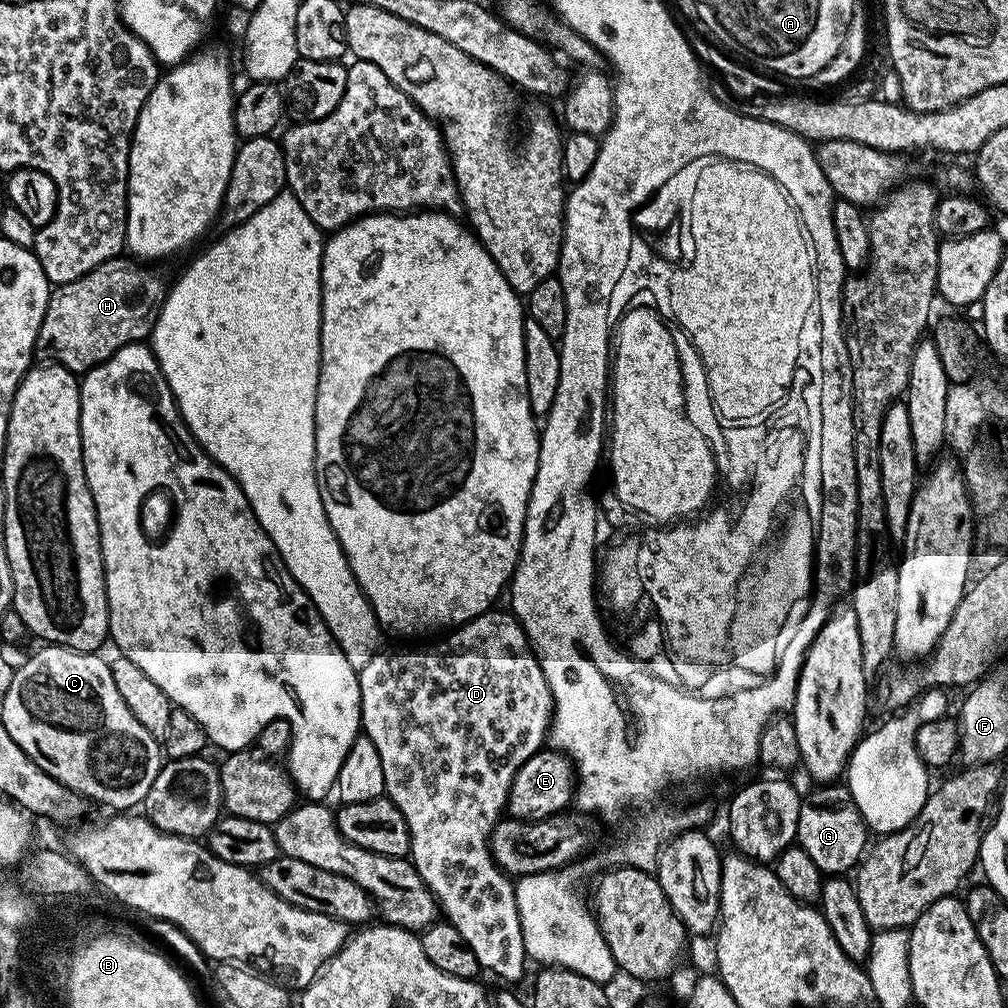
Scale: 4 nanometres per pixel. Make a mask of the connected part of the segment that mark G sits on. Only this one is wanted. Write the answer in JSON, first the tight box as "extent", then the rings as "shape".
{"extent":[795,782,870,874],"shape":[[[832,782],[827,786],[817,788],[820,788],[817,792],[803,797],[798,814],[795,843],[802,850],[806,850],[806,854],[810,854],[810,859],[814,862],[814,866],[818,866],[820,872],[825,874],[851,873],[859,865],[869,847],[870,831],[847,787]]]}

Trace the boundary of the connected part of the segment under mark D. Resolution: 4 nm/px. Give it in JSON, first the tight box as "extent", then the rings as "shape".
{"extent":[359,611,552,980],"shape":[[[511,611],[483,612],[478,618],[461,624],[459,628],[449,631],[437,644],[428,644],[425,648],[400,648],[397,652],[377,651],[366,666],[359,669],[360,677],[360,722],[363,735],[374,742],[378,749],[378,758],[382,758],[382,778],[387,798],[402,812],[410,833],[410,859],[422,882],[436,895],[436,902],[443,919],[466,938],[470,950],[474,950],[474,958],[478,958],[481,969],[485,973],[493,972],[504,980],[520,980],[524,976],[524,943],[522,942],[522,926],[518,918],[518,902],[516,901],[516,885],[508,873],[496,865],[492,852],[488,848],[488,840],[492,837],[494,826],[505,815],[508,795],[512,789],[514,776],[528,758],[541,751],[548,740],[548,725],[552,722],[552,695],[546,682],[546,674],[542,674],[542,666],[532,652],[528,643],[528,635],[524,627]]]}

